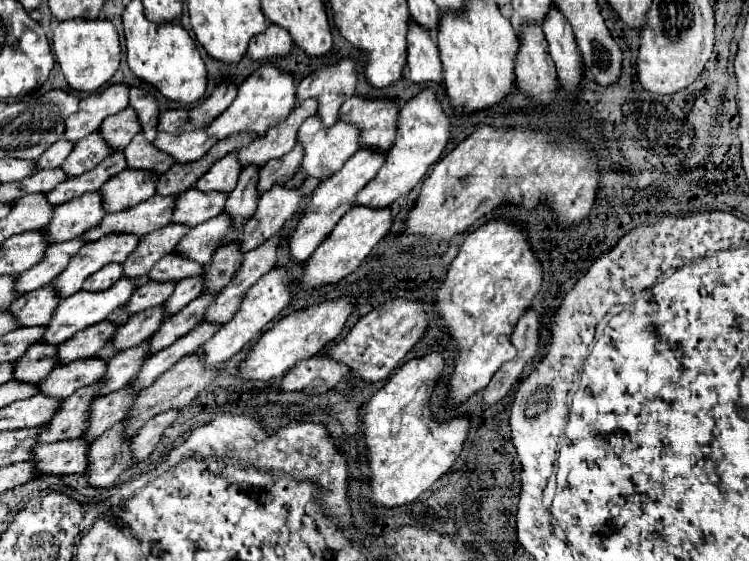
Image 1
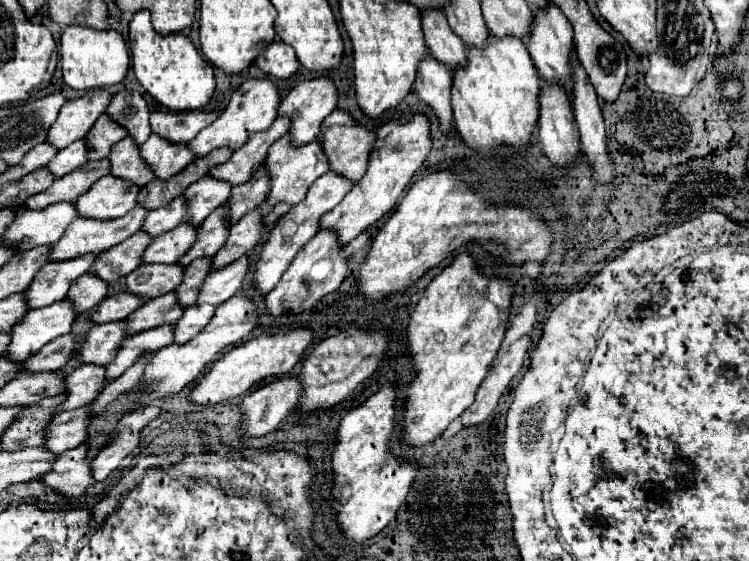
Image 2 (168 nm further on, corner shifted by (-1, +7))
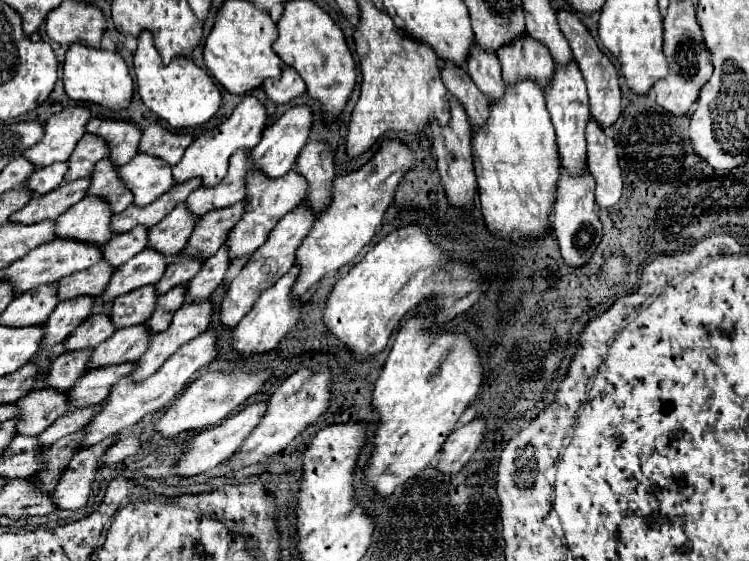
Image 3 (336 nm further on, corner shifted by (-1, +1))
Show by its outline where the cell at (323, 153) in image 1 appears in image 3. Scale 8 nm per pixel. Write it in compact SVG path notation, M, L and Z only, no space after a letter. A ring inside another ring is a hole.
M249 172L245 178L245 186L247 186L247 196L245 196L243 216L233 226L233 230L229 232L229 236L225 240L231 262L235 262L237 258L243 258L243 256L251 256L265 242L271 228L301 202L301 198L305 196L305 190L307 190L307 182L301 180L301 176L297 172L287 172L285 176L275 178L275 180L269 180L261 172Z

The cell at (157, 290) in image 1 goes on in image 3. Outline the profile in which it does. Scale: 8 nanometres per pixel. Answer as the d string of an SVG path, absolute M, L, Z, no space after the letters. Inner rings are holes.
M91 316L81 322L65 340L65 350L81 350L81 348L95 348L97 344L105 342L115 332L109 316Z

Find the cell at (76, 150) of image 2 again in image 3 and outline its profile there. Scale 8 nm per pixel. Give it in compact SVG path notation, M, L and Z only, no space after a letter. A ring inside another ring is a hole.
M57 162L49 168L37 168L33 172L33 176L29 176L29 180L25 182L25 188L35 196L39 194L47 194L51 190L55 190L61 182L63 176L67 172L67 162Z

